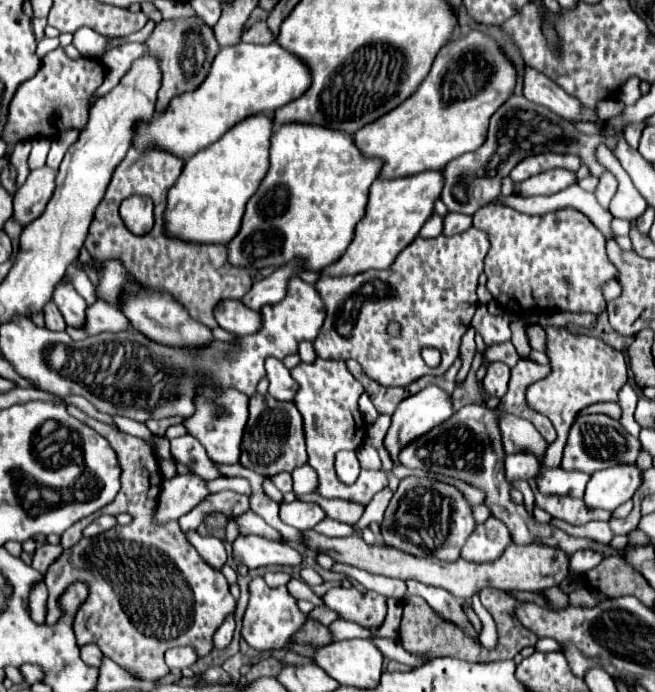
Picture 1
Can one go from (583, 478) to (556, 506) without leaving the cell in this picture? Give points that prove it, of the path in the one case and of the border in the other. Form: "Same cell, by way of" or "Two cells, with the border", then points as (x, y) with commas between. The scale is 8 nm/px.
Two cells, with the border (538, 476), (538, 487), (540, 488), (541, 492), (545, 493), (546, 495), (561, 495), (575, 498), (583, 498)

